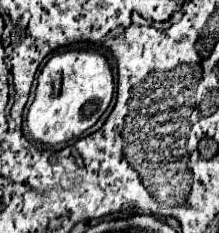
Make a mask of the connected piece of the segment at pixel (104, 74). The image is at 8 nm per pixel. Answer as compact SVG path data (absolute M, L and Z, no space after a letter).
M66 49L48 59L38 77L34 103L28 111L28 131L44 145L78 139L108 109L114 93L112 67L108 59L92 49Z

